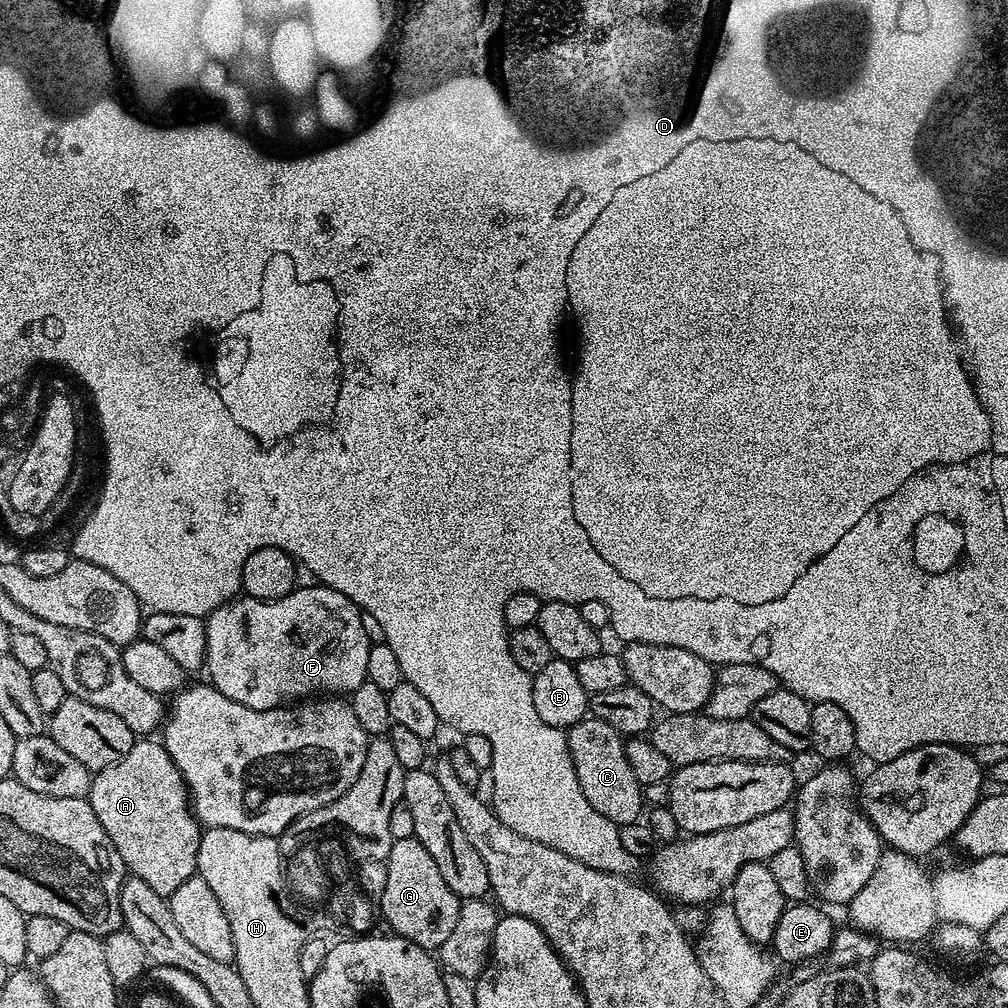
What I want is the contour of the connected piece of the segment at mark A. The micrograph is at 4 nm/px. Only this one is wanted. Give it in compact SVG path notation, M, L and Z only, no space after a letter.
M140 738L130 746L130 754L114 766L106 766L101 772L95 773L88 791L87 800L98 814L98 822L102 822L102 830L110 834L110 842L114 842L118 854L122 854L125 869L131 875L142 878L153 890L158 890L162 897L169 897L182 886L182 882L191 880L197 875L198 846L202 835L201 821L192 811L188 787L184 785L178 766L164 749L163 743L156 738Z

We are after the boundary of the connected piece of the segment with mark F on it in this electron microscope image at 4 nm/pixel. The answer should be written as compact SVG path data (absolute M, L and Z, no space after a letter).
M323 586L296 588L289 596L277 600L237 598L223 604L206 617L207 679L226 698L234 698L234 702L254 710L282 708L321 694L351 694L368 679L366 658L370 641L360 613L350 598Z

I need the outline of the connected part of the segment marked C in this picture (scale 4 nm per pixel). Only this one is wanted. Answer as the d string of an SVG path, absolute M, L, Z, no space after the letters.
M589 714L573 728L567 729L566 735L574 770L578 774L578 786L582 786L586 802L590 802L602 818L610 818L610 822L618 826L637 823L641 819L646 792L626 758L626 740L622 733L614 730L610 722L602 722L597 716Z

